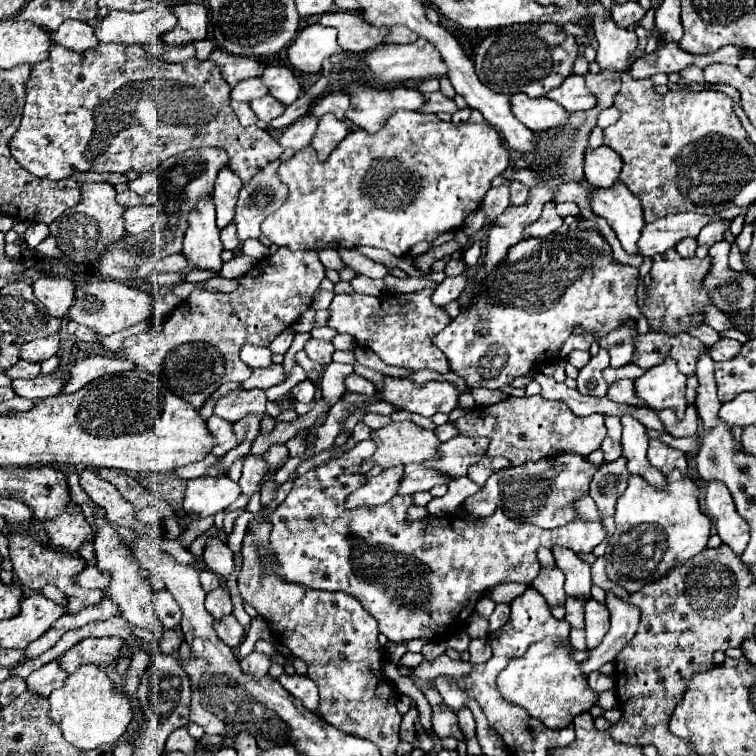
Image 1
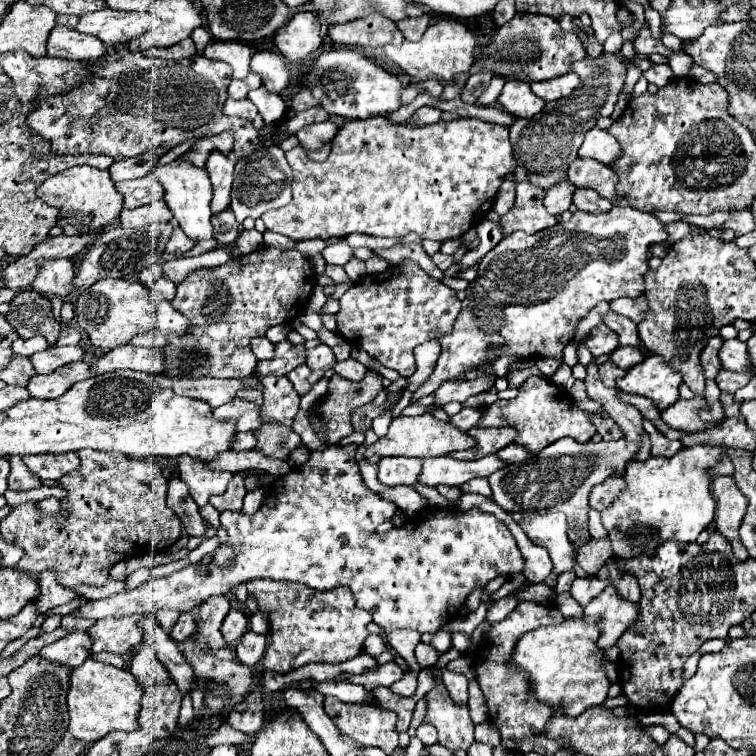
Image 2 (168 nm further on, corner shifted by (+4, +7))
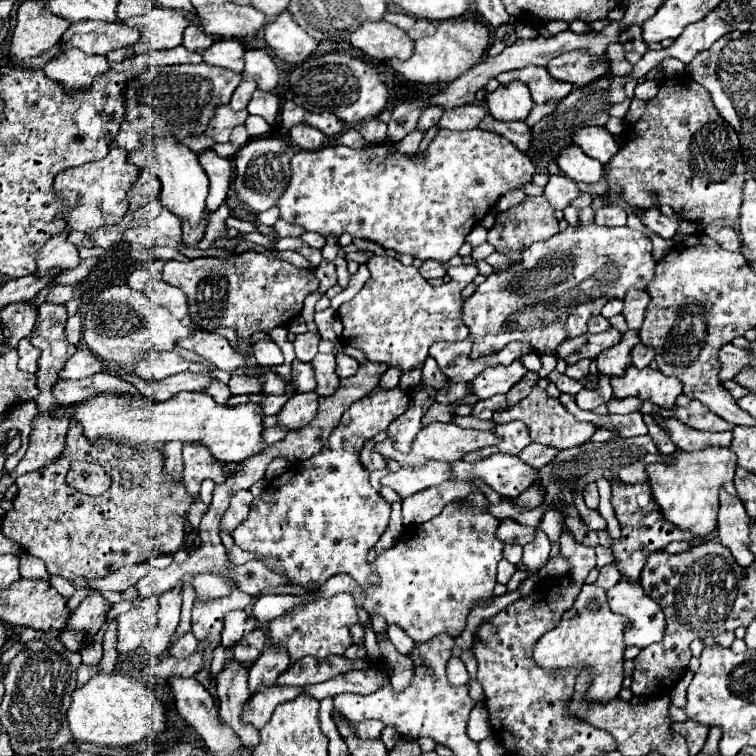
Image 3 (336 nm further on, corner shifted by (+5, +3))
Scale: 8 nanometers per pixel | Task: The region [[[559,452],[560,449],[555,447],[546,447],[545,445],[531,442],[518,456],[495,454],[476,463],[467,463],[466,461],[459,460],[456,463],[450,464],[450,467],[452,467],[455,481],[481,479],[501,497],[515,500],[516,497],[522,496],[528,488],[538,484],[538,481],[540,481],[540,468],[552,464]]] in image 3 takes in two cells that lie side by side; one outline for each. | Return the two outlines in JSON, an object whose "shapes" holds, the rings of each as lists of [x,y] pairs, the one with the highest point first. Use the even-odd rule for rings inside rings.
{"shapes":[[[[531,442],[530,445],[525,447],[524,451],[521,451],[518,458],[521,458],[525,463],[529,463],[529,465],[535,468],[542,468],[552,464],[559,452],[560,449],[556,449],[555,447],[546,447],[545,445]]],[[[495,454],[476,463],[467,463],[466,461],[459,460],[456,463],[450,464],[450,467],[452,467],[455,481],[481,479],[501,497],[510,498],[510,500],[515,500],[516,497],[522,496],[524,491],[531,486],[536,486],[538,481],[540,481],[540,468],[535,468],[514,455]]]]}

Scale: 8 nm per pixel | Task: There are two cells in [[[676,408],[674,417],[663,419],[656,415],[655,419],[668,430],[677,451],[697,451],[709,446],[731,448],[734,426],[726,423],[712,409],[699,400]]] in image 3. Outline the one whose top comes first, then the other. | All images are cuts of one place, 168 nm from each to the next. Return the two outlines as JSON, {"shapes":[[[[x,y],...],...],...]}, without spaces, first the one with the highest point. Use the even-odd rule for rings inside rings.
{"shapes":[[[[692,400],[687,406],[676,407],[675,418],[686,427],[698,431],[733,432],[734,426],[726,423],[725,419],[716,415],[712,409],[706,407],[699,400]]],[[[656,415],[655,419],[661,427],[668,430],[671,440],[677,447],[677,451],[697,451],[709,446],[731,448],[733,432],[698,431],[697,429],[686,427],[675,416],[663,419]]]]}

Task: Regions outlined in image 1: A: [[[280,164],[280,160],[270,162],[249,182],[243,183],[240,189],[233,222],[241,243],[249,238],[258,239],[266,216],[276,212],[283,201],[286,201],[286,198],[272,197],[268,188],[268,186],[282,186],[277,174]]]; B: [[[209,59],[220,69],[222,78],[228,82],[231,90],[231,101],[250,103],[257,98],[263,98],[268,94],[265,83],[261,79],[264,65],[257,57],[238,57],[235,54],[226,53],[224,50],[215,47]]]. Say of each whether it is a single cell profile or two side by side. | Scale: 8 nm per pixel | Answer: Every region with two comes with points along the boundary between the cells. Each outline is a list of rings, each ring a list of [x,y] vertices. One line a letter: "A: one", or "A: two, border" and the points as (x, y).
A: one
B: two, border (260, 77), (255, 76), (242, 79), (232, 88)

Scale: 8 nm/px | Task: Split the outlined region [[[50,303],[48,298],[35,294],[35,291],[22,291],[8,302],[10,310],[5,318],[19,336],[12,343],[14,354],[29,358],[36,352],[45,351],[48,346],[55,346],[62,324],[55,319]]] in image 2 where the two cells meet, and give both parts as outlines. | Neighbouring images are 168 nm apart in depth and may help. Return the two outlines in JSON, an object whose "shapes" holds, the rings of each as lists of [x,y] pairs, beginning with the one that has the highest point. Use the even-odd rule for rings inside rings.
{"shapes":[[[[22,291],[12,301],[8,302],[10,310],[5,315],[6,321],[10,323],[10,326],[18,333],[19,337],[43,335],[48,340],[49,346],[55,346],[62,324],[55,319],[50,303],[48,298],[35,294],[35,291]]],[[[36,335],[19,337],[12,343],[12,350],[16,355],[23,355],[29,358],[36,352],[45,351],[48,346],[48,340],[46,340],[43,335]]]]}

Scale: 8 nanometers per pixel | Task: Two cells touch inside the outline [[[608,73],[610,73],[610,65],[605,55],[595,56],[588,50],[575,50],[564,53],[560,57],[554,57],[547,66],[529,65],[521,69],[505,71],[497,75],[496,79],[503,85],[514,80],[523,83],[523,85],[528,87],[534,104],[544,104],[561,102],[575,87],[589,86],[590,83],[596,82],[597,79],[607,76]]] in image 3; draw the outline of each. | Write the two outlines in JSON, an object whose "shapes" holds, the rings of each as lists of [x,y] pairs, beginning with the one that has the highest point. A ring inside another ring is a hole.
{"shapes":[[[[575,50],[554,57],[546,69],[554,79],[571,83],[576,88],[589,86],[610,73],[606,56],[595,56],[588,50]]],[[[529,65],[521,69],[505,71],[497,75],[496,79],[503,85],[514,80],[523,83],[528,87],[534,104],[561,102],[575,88],[571,83],[554,79],[546,66]]]]}

